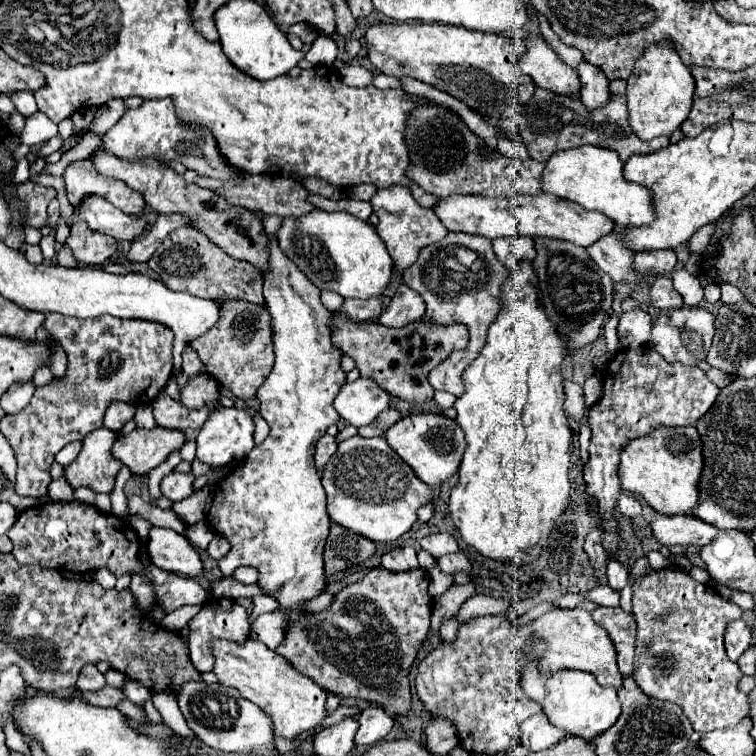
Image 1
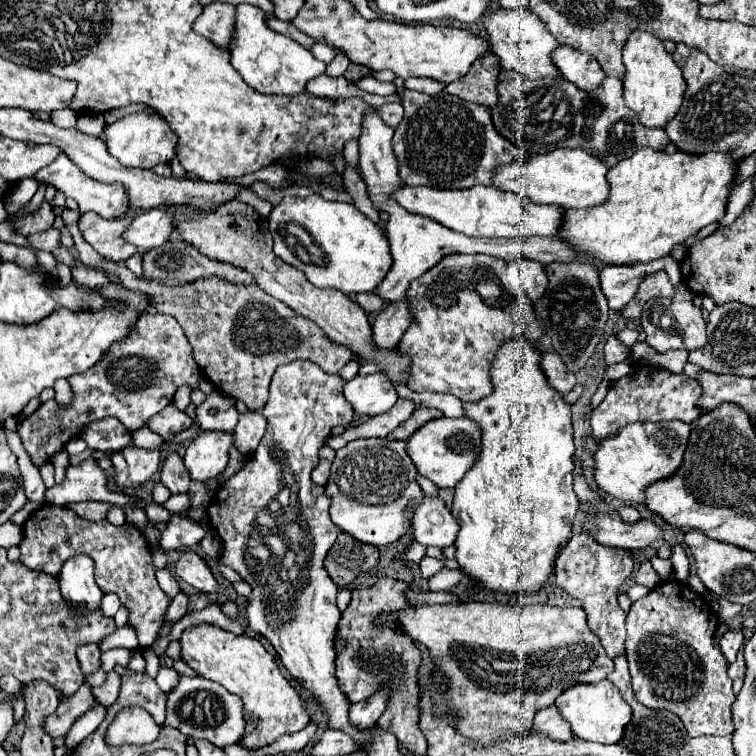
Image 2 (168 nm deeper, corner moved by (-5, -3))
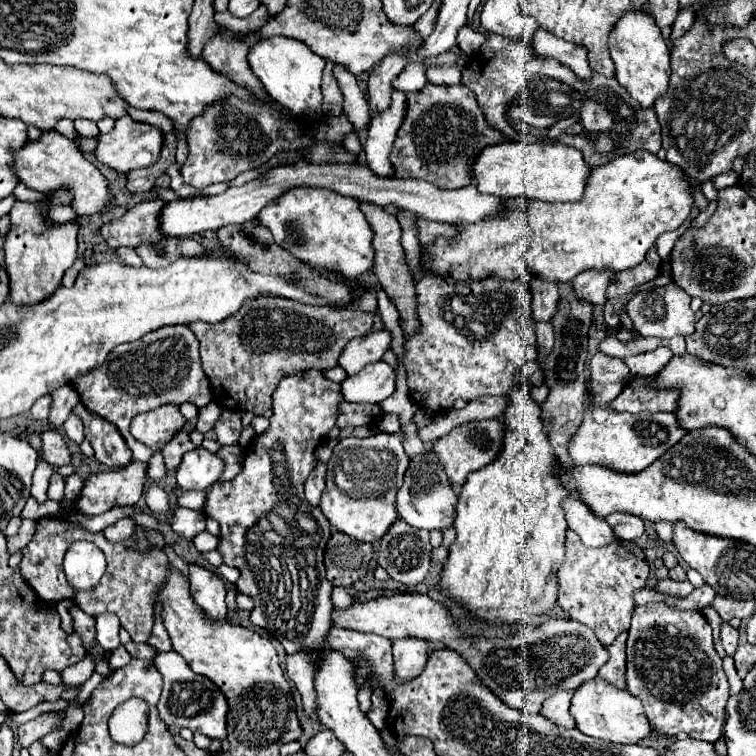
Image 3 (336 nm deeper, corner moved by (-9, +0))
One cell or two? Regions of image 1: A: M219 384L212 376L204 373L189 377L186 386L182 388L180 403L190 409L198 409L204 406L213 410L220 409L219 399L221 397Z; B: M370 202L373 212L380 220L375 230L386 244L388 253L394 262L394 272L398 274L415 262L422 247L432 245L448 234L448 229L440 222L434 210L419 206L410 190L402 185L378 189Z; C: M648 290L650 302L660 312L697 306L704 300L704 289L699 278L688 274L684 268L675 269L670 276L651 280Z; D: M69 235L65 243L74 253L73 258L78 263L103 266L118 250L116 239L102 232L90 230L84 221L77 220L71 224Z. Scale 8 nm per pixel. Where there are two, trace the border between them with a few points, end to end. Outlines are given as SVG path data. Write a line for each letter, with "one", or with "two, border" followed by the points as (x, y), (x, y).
A: one
B: one
C: two, border (670, 276), (673, 287), (684, 300), (685, 305)
D: one

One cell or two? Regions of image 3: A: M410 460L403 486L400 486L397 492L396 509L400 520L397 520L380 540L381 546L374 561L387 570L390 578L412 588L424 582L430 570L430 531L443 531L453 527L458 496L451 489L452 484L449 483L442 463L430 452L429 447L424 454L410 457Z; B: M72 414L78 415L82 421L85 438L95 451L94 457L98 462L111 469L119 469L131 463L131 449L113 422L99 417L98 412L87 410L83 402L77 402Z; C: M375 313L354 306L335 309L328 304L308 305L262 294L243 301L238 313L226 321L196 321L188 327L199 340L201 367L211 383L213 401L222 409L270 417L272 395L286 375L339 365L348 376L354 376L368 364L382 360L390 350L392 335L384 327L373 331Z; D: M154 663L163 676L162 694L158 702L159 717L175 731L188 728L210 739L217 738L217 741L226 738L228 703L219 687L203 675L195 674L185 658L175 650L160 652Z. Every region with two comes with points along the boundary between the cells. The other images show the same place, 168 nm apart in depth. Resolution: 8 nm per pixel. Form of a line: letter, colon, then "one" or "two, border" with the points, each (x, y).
A: two, border (400, 519), (417, 528), (429, 531)
B: one
C: two, border (372, 331), (353, 337), (342, 348), (338, 356), (338, 364)
D: one

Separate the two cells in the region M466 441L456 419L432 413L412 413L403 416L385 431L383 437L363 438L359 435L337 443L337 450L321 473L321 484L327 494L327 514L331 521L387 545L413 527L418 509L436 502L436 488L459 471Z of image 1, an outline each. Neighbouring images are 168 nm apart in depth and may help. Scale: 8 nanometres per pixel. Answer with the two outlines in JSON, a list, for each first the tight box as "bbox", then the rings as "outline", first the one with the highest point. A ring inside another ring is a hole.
[{"bbox":[383,413,466,490],"outline":[[[412,413],[403,416],[385,431],[383,436],[390,448],[414,470],[422,482],[436,490],[459,471],[466,441],[456,419],[432,413]]]},{"bbox":[321,435,436,545],"outline":[[[359,435],[337,443],[337,450],[321,473],[321,484],[327,494],[327,514],[331,521],[369,538],[372,542],[387,545],[396,541],[413,527],[418,509],[436,502],[436,490],[422,482],[414,470],[390,448],[384,437],[363,438]]]}]

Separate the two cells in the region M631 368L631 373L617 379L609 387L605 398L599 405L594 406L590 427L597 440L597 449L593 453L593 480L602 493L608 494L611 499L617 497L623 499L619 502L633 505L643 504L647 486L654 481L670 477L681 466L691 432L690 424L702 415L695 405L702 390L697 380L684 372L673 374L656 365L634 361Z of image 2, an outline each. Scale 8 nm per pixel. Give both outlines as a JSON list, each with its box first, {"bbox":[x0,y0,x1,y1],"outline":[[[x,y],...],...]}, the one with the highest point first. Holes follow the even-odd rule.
[{"bbox":[590,361,702,442],"outline":[[[633,361],[631,368],[631,373],[617,379],[609,387],[605,398],[593,408],[590,427],[597,442],[636,421],[679,420],[691,424],[702,415],[695,405],[702,392],[696,379],[692,379],[684,372],[673,374],[645,362]]]},{"bbox":[593,421,691,504],"outline":[[[636,421],[629,423],[616,431],[612,436],[601,439],[597,442],[597,449],[593,453],[595,460],[595,470],[593,470],[593,480],[602,493],[608,494],[611,499],[623,499],[619,502],[628,504],[643,504],[644,490],[654,481],[660,481],[670,477],[672,473],[681,466],[684,450],[687,448],[691,426],[684,421]]]}]

